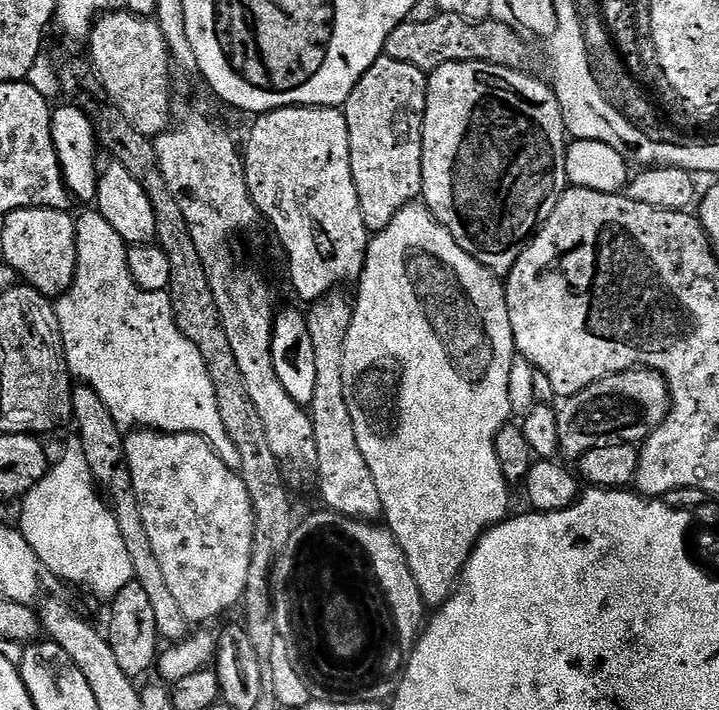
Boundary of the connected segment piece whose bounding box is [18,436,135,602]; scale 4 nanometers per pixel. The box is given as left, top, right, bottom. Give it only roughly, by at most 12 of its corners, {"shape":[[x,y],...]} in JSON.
{"shape":[[80,439],[23,496],[49,573],[110,602],[135,579]]}

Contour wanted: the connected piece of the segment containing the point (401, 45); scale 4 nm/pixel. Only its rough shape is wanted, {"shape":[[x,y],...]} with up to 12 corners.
{"shape":[[495,18],[407,19],[384,55],[431,74],[471,60],[523,69],[525,37]]}

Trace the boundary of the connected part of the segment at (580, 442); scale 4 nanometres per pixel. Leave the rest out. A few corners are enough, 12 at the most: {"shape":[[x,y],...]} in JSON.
{"shape":[[649,369],[602,378],[559,405],[560,452],[643,445],[668,417]]}

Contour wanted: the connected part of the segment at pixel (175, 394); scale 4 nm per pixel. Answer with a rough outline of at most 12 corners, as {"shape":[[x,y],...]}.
{"shape":[[100,211],[54,304],[69,372],[121,429],[227,445],[167,291]]}

